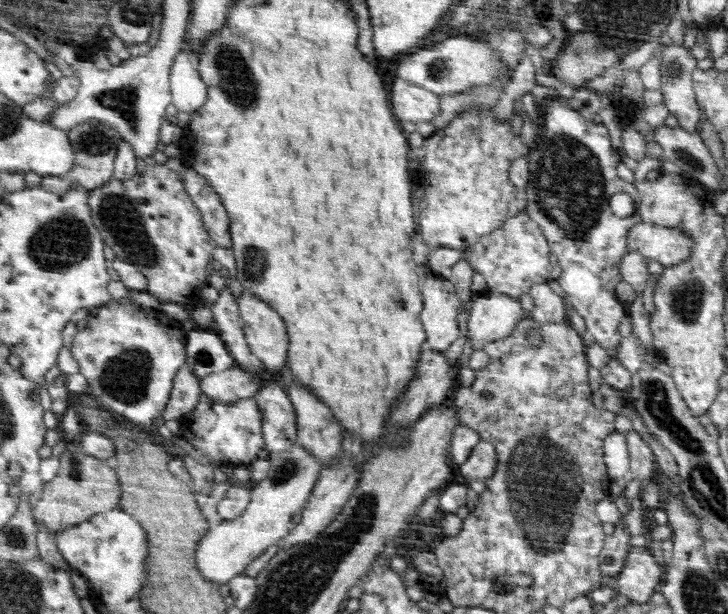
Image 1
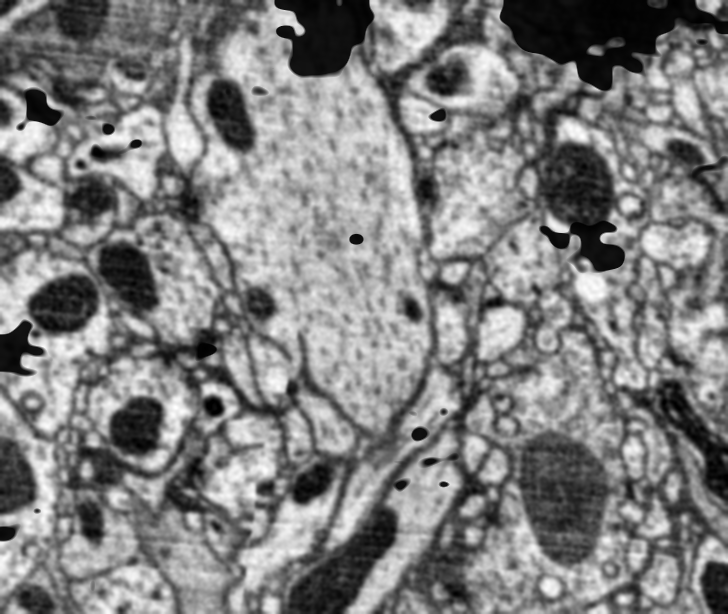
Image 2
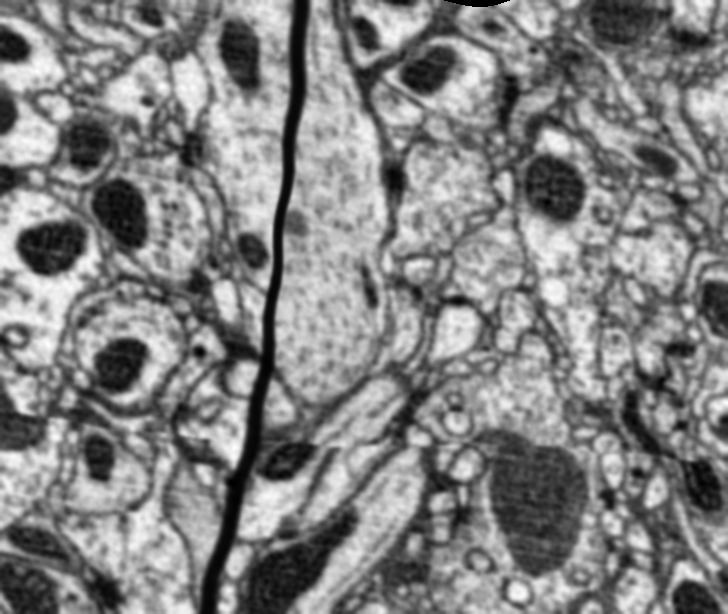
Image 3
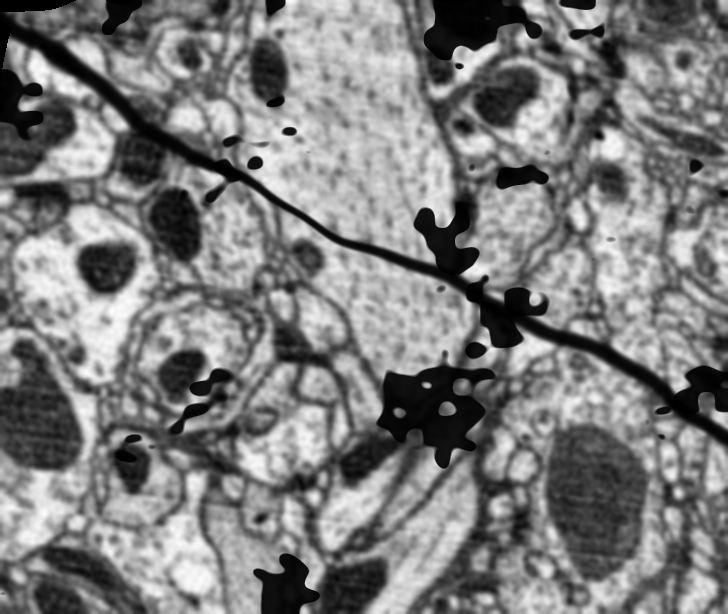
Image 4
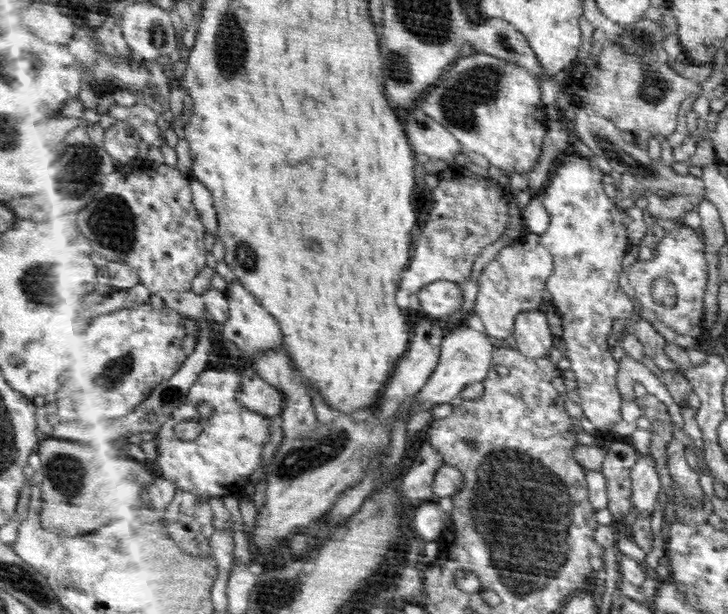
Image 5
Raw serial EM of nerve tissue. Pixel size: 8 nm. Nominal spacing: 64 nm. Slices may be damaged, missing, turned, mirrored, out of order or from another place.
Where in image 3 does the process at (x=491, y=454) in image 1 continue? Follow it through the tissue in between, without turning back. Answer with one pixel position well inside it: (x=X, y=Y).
(x=469, y=465)

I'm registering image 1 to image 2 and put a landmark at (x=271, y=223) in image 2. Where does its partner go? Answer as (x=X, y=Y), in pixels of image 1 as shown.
(x=269, y=176)

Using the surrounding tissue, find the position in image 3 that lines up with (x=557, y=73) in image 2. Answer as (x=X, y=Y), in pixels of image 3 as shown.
(x=539, y=76)

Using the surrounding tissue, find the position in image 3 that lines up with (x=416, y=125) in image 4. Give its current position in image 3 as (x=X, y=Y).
(x=343, y=95)

